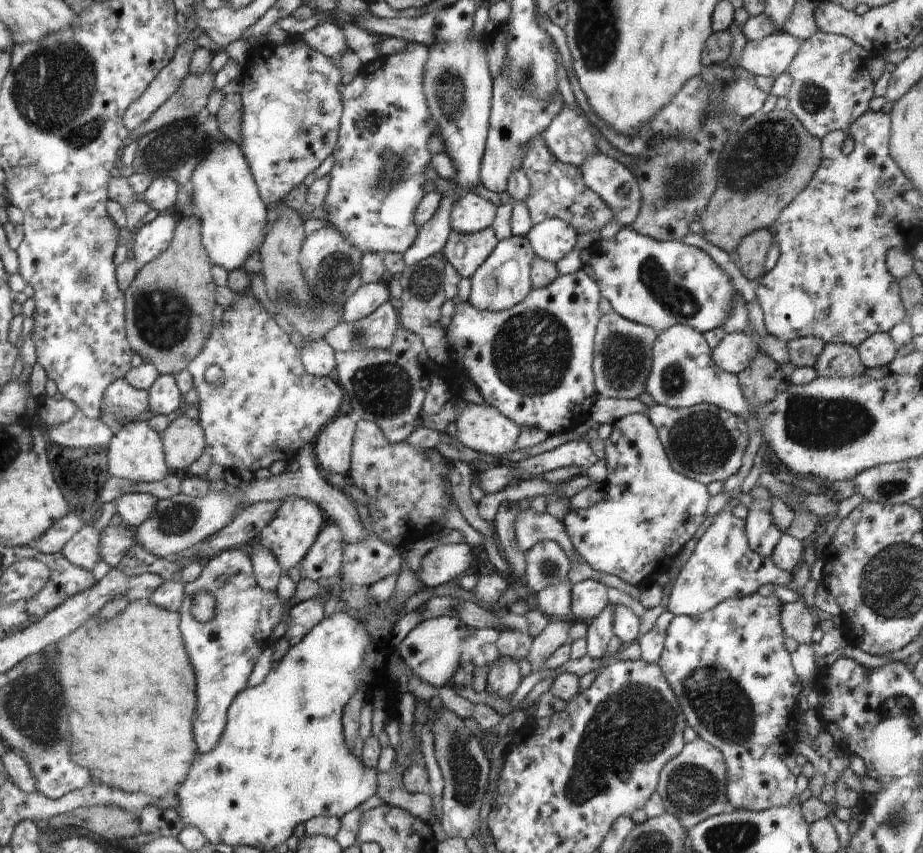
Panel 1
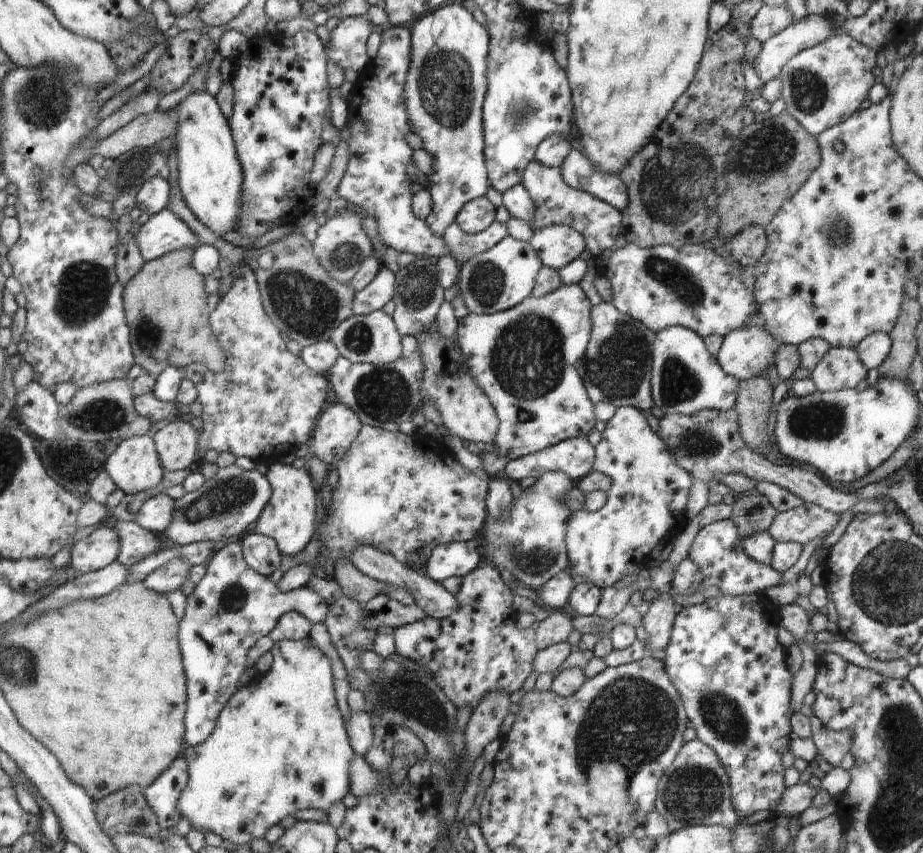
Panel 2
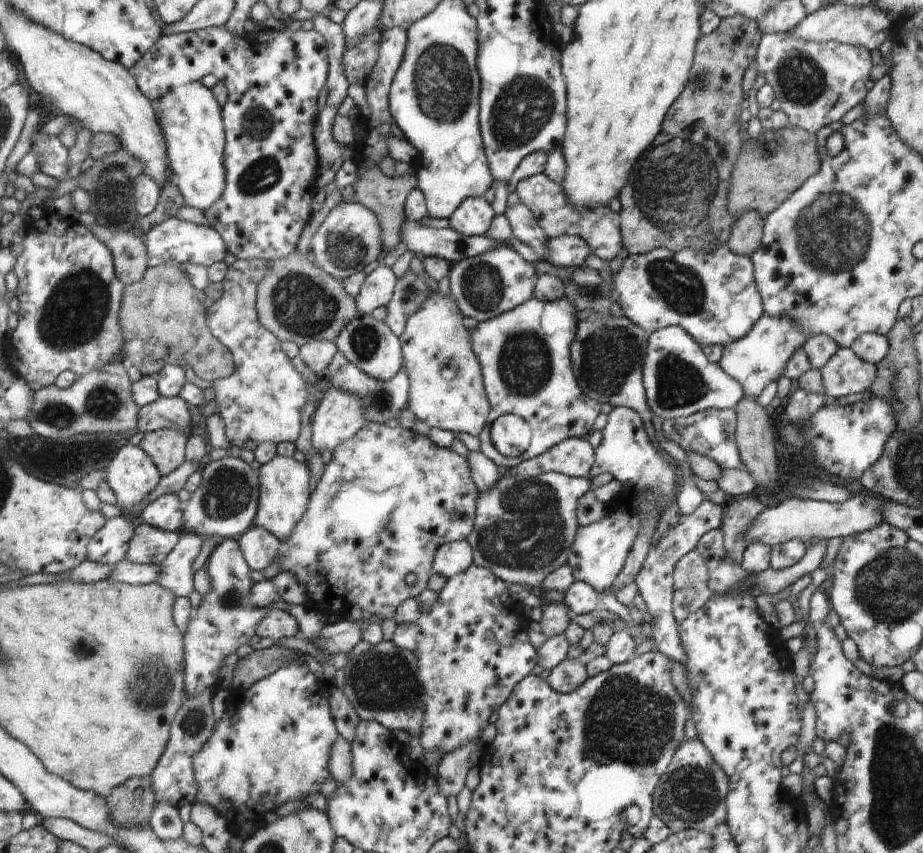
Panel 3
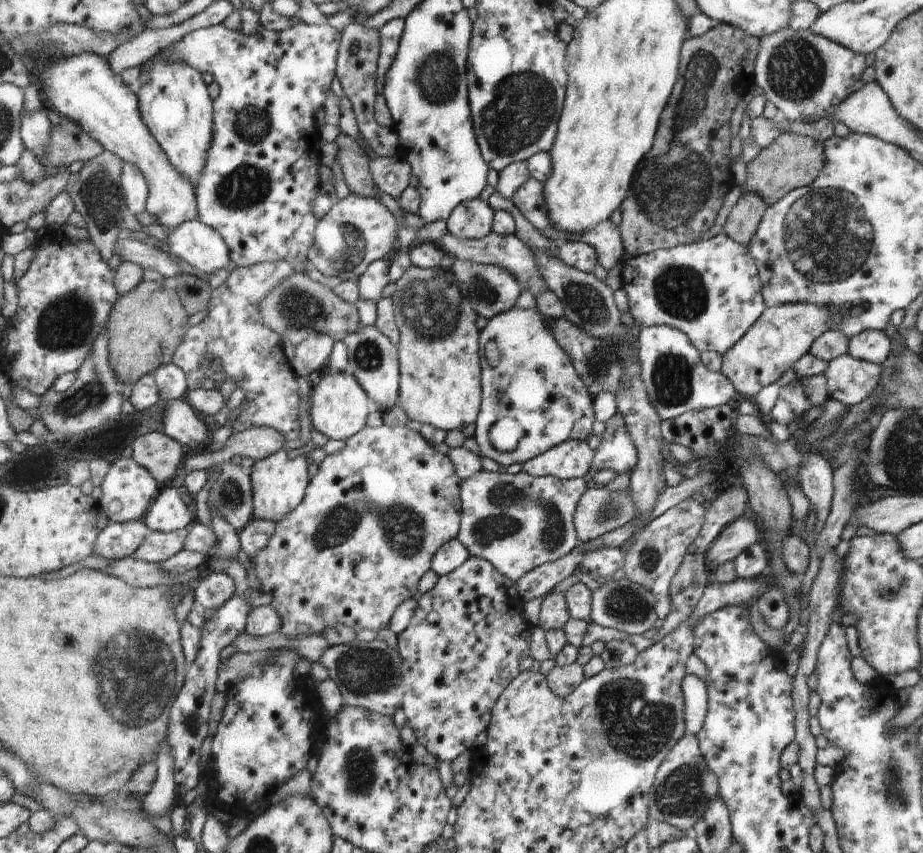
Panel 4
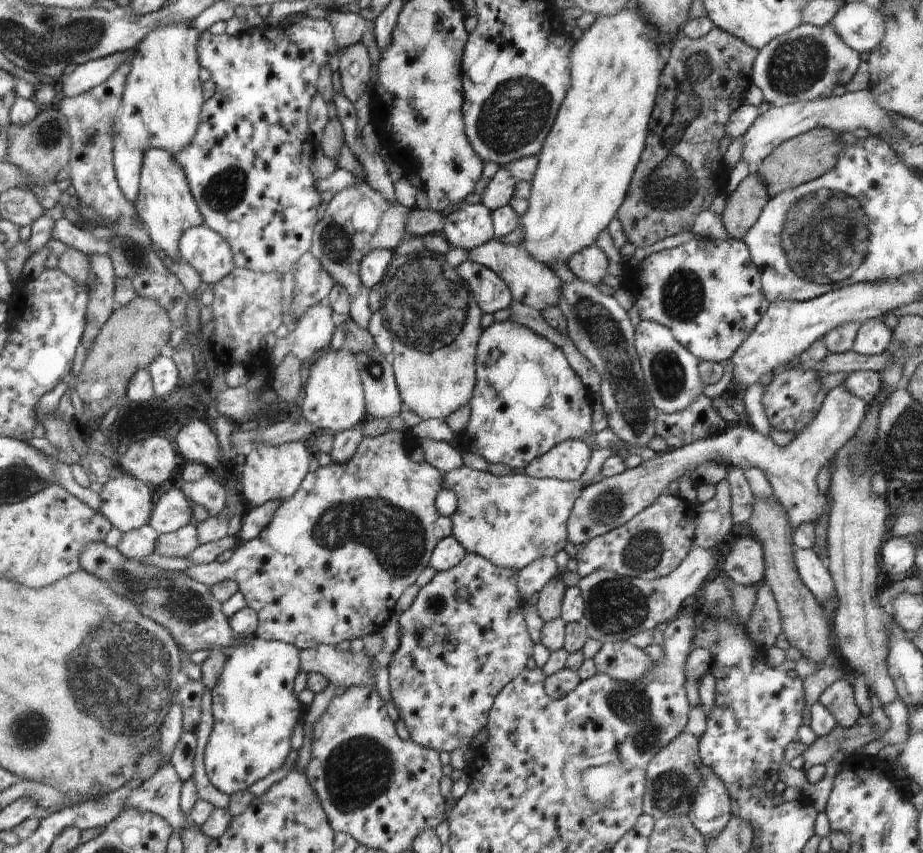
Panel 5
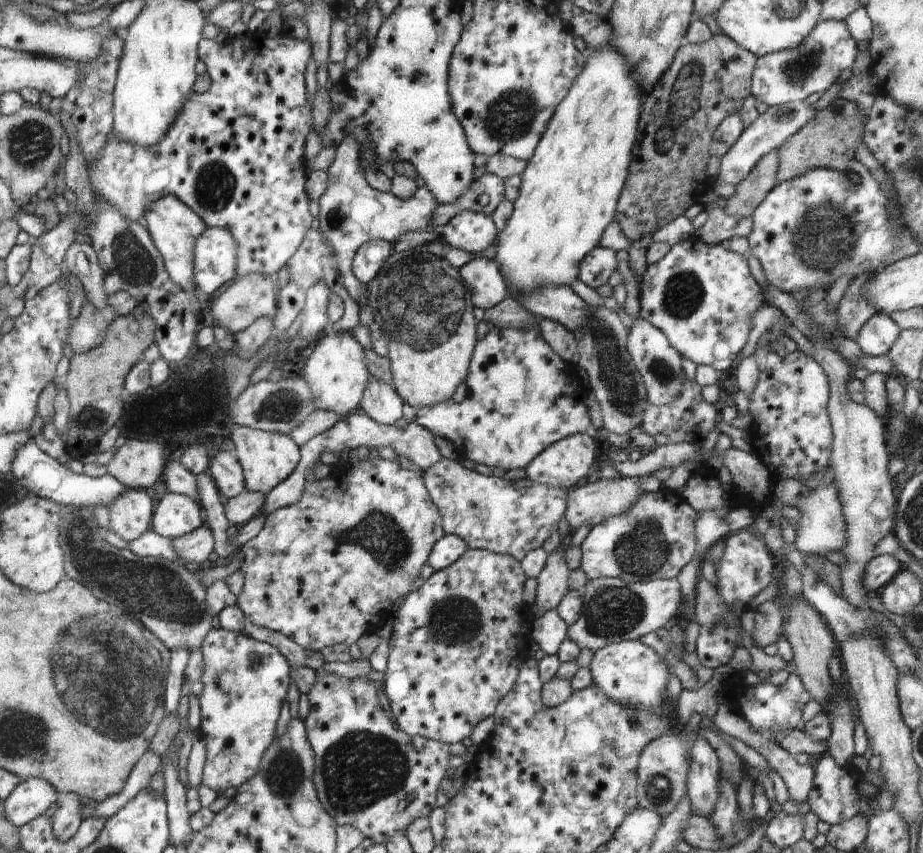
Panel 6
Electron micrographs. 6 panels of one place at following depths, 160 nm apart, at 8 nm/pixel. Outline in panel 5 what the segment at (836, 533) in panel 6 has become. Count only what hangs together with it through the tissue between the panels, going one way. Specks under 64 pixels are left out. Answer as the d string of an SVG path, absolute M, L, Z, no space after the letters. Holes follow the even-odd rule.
M844 385L835 386L827 394L821 412L786 447L777 446L770 436L758 432L747 421L731 426L717 437L694 441L680 449L669 449L642 461L639 466L625 468L620 474L584 486L568 520L568 540L578 547L591 538L606 534L642 512L662 492L667 492L668 484L678 480L682 473L692 472L700 463L710 461L737 464L742 468L757 466L764 471L777 500L788 512L793 532L801 524L814 523L815 526L822 514L829 510L827 493L818 491L816 475L832 460L833 454L855 436L868 411L868 404Z

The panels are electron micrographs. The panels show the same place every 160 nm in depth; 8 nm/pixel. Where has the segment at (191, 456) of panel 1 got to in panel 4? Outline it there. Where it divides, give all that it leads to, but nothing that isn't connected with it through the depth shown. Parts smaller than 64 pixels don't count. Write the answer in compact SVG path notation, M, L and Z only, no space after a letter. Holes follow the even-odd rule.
M149 432L134 440L129 456L141 463L164 486L176 476L182 462L182 446L162 432Z

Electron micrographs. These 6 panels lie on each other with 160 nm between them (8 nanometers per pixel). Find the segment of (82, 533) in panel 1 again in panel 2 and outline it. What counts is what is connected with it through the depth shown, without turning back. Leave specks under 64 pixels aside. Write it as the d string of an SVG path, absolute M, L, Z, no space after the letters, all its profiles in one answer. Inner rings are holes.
M110 524L90 535L77 538L71 548L71 565L82 573L91 573L117 560L119 536Z

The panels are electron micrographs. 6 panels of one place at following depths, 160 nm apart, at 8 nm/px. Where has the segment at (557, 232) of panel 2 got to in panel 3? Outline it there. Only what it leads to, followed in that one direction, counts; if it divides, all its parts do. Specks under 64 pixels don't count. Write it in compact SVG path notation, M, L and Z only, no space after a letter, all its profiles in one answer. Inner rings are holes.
M562 235L549 240L549 258L551 264L565 269L576 269L586 262L586 258L592 254L589 243L580 237Z

